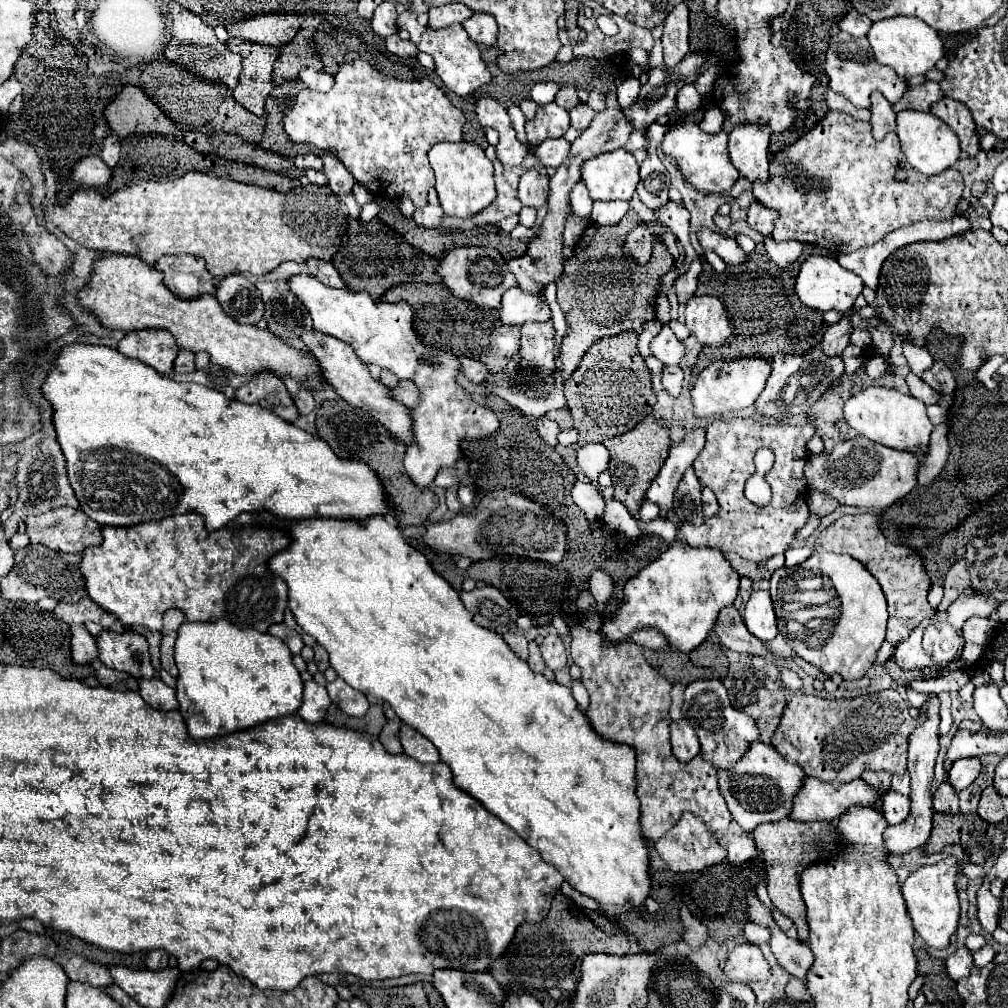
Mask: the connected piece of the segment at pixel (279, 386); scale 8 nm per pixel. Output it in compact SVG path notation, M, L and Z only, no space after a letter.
M254 375L246 385L236 391L236 399L250 405L260 405L284 421L296 421L298 409L288 395L284 383L274 375Z

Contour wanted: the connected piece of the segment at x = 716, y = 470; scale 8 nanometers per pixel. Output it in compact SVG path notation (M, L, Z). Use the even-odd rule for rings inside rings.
M722 419L714 421L706 431L706 445L694 461L694 471L706 487L720 499L720 511L704 525L694 527L684 523L680 527L682 539L690 547L712 547L722 553L734 551L746 561L764 561L776 553L784 553L794 541L794 531L800 529L810 513L806 505L806 483L802 469L808 453L806 443L814 435L812 425L778 425L766 427L746 419ZM760 447L768 447L774 453L774 467L766 473L766 481L772 487L772 501L766 507L754 505L744 497L744 485L754 475L754 455Z

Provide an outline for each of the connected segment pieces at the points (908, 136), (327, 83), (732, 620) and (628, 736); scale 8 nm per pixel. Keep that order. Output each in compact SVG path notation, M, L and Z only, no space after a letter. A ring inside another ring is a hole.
M902 111L902 113L898 113L896 123L898 123L896 133L900 137L902 151L904 151L906 159L908 159L908 163L914 169L918 169L920 173L924 173L924 175L938 175L940 171L952 167L956 163L956 159L960 157L958 137L954 135L954 131L944 121L940 121L932 113Z
M302 69L300 81L304 81L308 89L318 89L318 91L330 91L330 87L334 85L334 77L330 73L314 69Z
M734 605L724 607L724 609L720 611L720 615L718 615L718 619L716 619L714 631L716 631L716 635L720 637L720 643L726 645L726 647L732 649L732 651L750 653L750 655L764 655L766 659L774 659L774 657L764 649L764 643L758 641L758 637L754 637L754 635L746 629L746 625L744 625L744 621L742 621L742 617L740 617L740 613L738 613L738 609L736 609Z
M578 625L576 629L572 629L570 655L572 655L572 661L580 667L582 683L590 695L590 709L586 715L594 731L612 743L622 743L622 745L634 747L636 751L636 795L640 799L640 825L642 825L644 837L652 843L658 841L668 829L676 825L682 813L688 813L688 811L694 813L698 819L702 819L702 823L706 823L706 827L712 833L726 831L732 819L730 819L726 801L718 791L716 767L704 761L700 755L684 765L670 751L668 707L670 707L672 685L644 659L644 647L636 643L620 643L618 647L606 647L602 643L600 633L586 631L582 625Z

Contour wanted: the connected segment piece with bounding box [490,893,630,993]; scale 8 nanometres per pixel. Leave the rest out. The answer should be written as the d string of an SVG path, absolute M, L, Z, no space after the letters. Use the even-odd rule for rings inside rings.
M556 893L552 899L552 907L544 921L540 923L524 923L518 927L512 943L504 951L502 957L490 963L490 973L498 983L512 989L550 989L558 987L562 993L572 991L580 979L580 965L584 955L588 953L608 953L608 955L626 955L628 953L628 937L624 933L608 935L598 929L580 909L562 893Z

